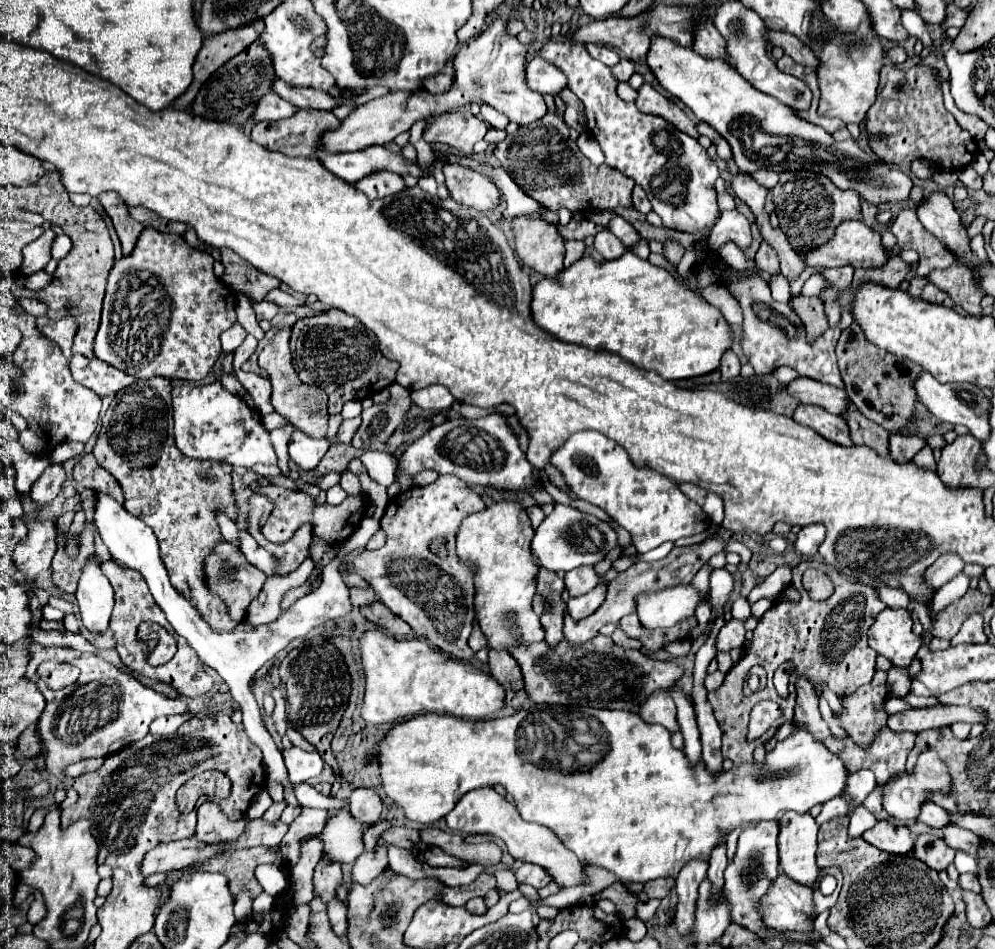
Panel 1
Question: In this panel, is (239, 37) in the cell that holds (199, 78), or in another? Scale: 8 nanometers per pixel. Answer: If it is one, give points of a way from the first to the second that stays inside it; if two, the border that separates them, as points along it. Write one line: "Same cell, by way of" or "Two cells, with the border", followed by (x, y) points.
Same cell, by way of (219, 43)

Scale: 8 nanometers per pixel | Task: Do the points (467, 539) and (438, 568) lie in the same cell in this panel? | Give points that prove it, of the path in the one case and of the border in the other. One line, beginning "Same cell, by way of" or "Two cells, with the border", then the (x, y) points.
Two cells, with the border (476, 570), (473, 569), (472, 565), (460, 562), (459, 556), (456, 554), (456, 536), (458, 535), (460, 524), (469, 515), (476, 513)

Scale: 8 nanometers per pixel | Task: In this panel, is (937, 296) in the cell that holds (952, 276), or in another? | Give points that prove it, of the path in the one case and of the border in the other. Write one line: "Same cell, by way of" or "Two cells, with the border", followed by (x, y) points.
Two cells, with the border (930, 282), (945, 291), (969, 315)

